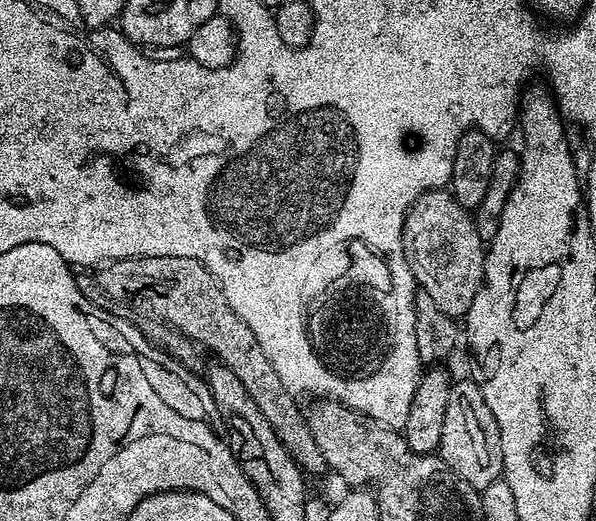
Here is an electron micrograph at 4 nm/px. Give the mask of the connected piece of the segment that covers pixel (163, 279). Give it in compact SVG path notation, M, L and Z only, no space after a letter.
M143 257L142 259L115 259L108 265L102 266L100 271L101 287L115 302L122 303L123 306L130 307L141 315L150 315L161 323L170 323L171 326L178 327L187 338L202 343L209 351L214 351L217 354L214 356L220 362L226 363L231 373L239 377L239 381L243 381L247 393L251 393L255 405L259 405L263 417L267 417L271 429L275 429L275 437L283 441L287 453L291 453L291 457L301 466L306 476L326 474L325 458L319 450L319 445L315 445L315 437L311 437L306 412L303 407L301 411L300 405L297 404L300 402L287 389L287 385L279 381L279 373L275 373L275 365L271 365L267 353L263 353L255 333L251 333L247 321L243 321L243 317L239 317L239 313L231 309L223 289L217 283L217 278L203 264L191 257Z

